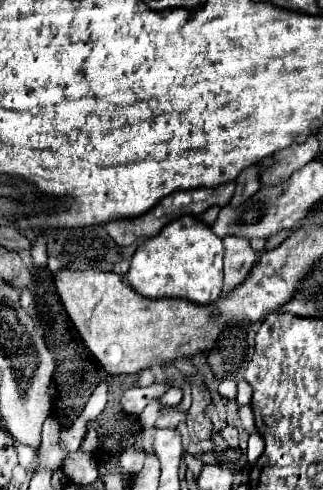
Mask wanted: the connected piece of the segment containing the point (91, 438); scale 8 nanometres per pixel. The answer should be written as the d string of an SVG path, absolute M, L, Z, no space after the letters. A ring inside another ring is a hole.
M87 430L82 441L79 449L81 449L85 453L94 453L97 449L99 444L99 437L96 431Z

